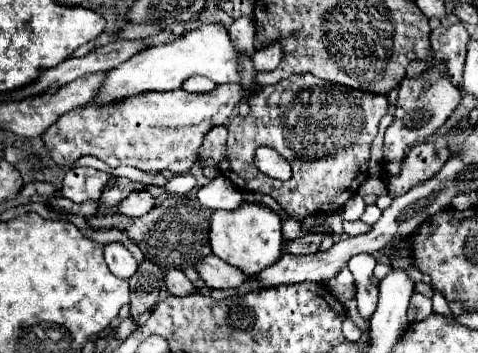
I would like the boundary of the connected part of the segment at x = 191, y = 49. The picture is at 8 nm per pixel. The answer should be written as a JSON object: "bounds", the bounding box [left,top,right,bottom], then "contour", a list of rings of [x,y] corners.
{"bounds":[94,23,238,105],"contour":[[[206,23],[198,29],[186,33],[184,37],[176,37],[164,45],[150,47],[128,61],[120,63],[118,67],[110,69],[98,87],[94,103],[110,105],[124,101],[132,95],[148,93],[148,91],[174,91],[182,85],[186,77],[204,75],[214,83],[232,83],[238,81],[238,53],[232,47],[228,31],[220,23]]]}

